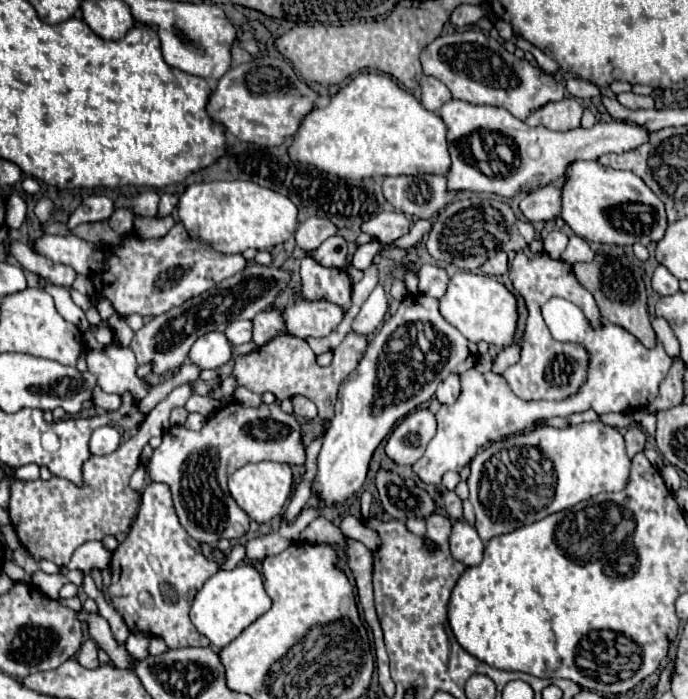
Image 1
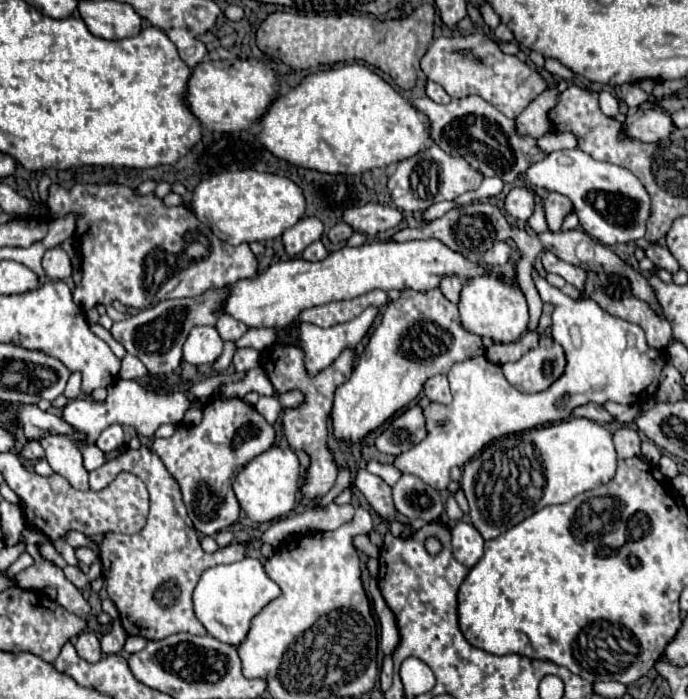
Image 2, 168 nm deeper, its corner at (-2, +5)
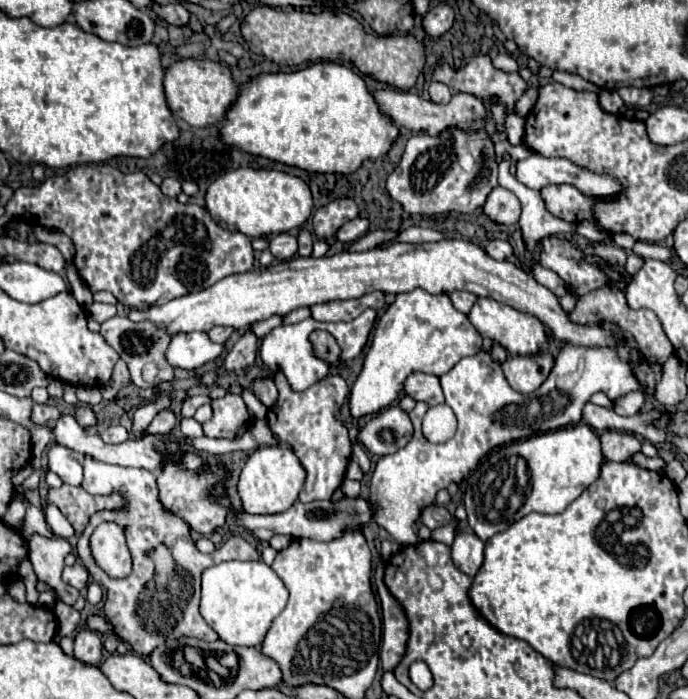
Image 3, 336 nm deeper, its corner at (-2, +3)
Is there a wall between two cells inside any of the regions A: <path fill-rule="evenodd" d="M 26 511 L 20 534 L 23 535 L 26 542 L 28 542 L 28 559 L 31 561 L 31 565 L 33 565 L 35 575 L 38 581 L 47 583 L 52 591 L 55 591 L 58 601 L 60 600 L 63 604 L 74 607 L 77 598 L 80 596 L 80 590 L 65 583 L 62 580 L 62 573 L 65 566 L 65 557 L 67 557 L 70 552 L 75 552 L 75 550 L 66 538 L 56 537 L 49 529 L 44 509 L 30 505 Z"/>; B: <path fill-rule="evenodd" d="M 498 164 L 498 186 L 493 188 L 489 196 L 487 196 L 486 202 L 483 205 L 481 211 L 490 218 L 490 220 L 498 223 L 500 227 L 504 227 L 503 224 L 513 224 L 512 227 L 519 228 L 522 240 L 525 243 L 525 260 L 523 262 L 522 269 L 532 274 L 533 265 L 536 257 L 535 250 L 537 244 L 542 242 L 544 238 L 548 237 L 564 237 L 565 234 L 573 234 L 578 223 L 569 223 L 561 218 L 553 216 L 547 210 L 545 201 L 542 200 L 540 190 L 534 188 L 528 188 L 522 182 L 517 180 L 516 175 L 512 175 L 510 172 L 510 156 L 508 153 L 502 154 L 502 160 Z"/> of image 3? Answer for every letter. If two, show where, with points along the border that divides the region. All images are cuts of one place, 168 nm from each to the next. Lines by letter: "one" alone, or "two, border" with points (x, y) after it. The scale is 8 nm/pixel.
A: two, border (55, 536), (50, 538), (33, 534), (26, 539)
B: two, border (498, 186), (500, 185), (508, 189), (520, 201), (521, 211), (517, 226)

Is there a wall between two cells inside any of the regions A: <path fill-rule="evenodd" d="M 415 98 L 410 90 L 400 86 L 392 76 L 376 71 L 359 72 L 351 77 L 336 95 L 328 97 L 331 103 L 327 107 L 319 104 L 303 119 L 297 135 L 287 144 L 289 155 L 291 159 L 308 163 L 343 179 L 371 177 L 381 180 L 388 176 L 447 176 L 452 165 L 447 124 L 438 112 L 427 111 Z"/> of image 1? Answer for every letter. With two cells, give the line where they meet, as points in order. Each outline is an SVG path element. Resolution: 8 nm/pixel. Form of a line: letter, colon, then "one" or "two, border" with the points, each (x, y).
A: one

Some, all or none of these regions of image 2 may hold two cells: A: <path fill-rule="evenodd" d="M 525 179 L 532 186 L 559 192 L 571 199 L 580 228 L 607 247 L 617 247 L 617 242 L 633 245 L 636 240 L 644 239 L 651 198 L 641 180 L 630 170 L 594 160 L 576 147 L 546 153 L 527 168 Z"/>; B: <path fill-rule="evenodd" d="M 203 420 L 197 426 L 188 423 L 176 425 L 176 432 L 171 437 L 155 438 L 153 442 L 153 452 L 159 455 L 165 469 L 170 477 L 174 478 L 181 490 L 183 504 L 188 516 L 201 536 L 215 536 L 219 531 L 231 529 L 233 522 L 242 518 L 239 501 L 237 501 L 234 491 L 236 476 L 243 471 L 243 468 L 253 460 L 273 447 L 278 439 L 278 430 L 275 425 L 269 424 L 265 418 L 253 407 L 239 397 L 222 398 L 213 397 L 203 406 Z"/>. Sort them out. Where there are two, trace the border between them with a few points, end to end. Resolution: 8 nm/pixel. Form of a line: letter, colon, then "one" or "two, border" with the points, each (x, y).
A: one
B: one

